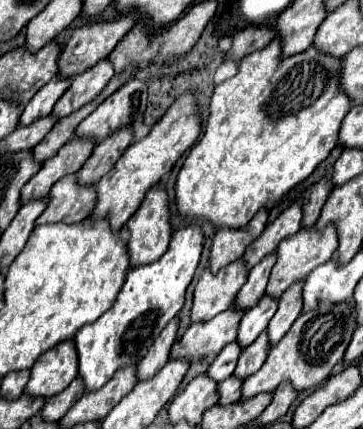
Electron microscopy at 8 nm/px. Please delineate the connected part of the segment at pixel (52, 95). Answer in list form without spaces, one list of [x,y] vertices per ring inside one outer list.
[[[55,77],[53,81],[49,81],[39,93],[35,93],[35,97],[27,103],[27,107],[21,113],[21,125],[31,125],[35,119],[39,117],[47,117],[53,111],[53,105],[59,101],[59,97],[67,91],[67,87],[71,85],[71,79],[63,79],[63,77]]]

